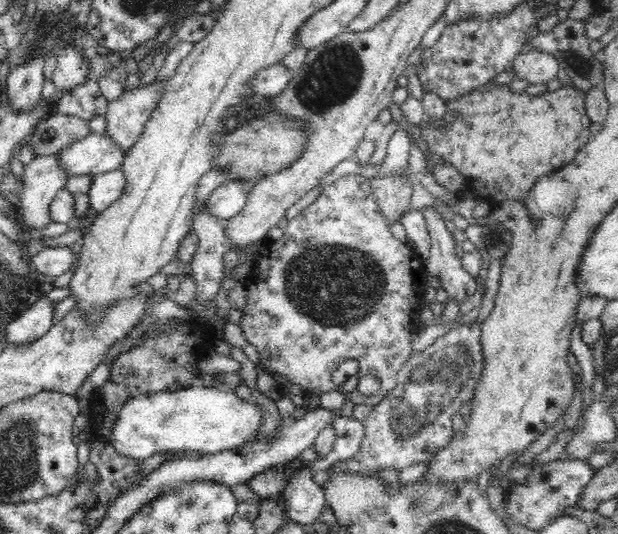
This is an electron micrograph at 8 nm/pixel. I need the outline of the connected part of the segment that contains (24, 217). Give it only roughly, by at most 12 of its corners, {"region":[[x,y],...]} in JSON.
{"region":[[59,152],[24,167],[17,199],[24,229],[53,222],[52,202],[68,180]]}

